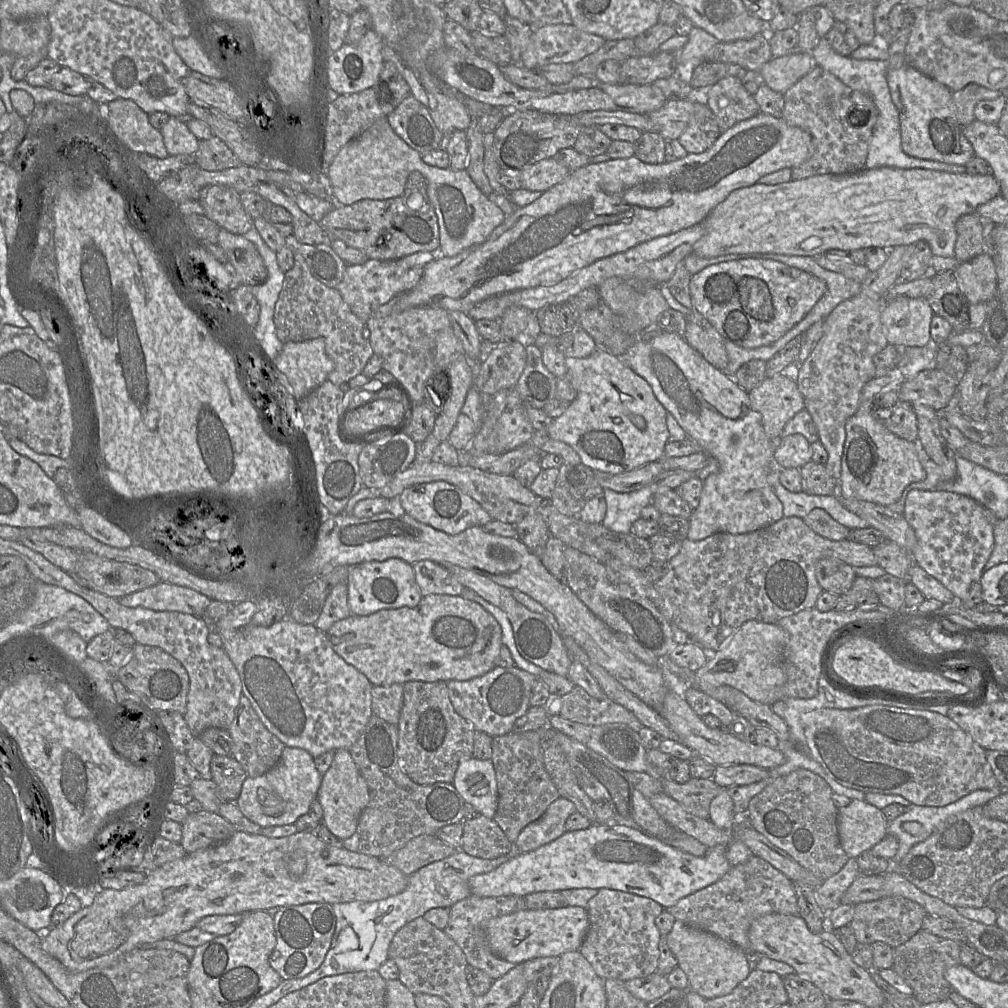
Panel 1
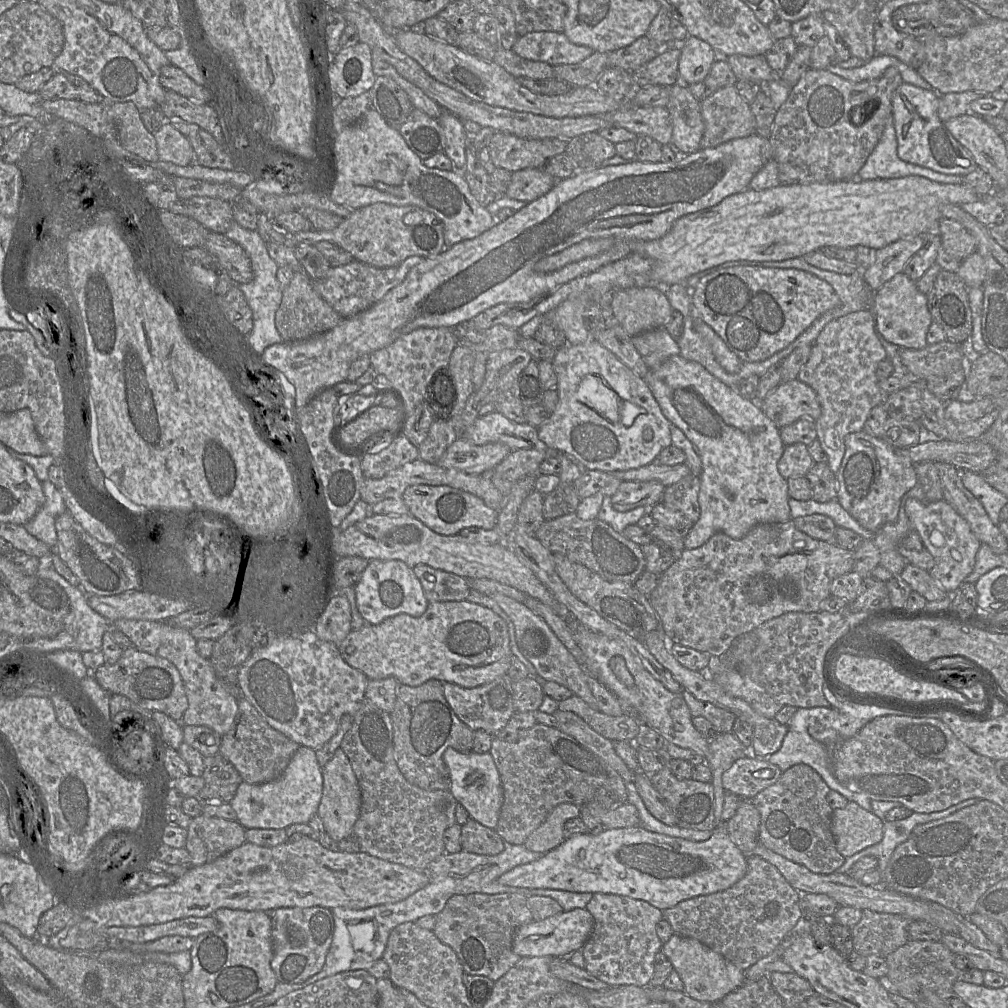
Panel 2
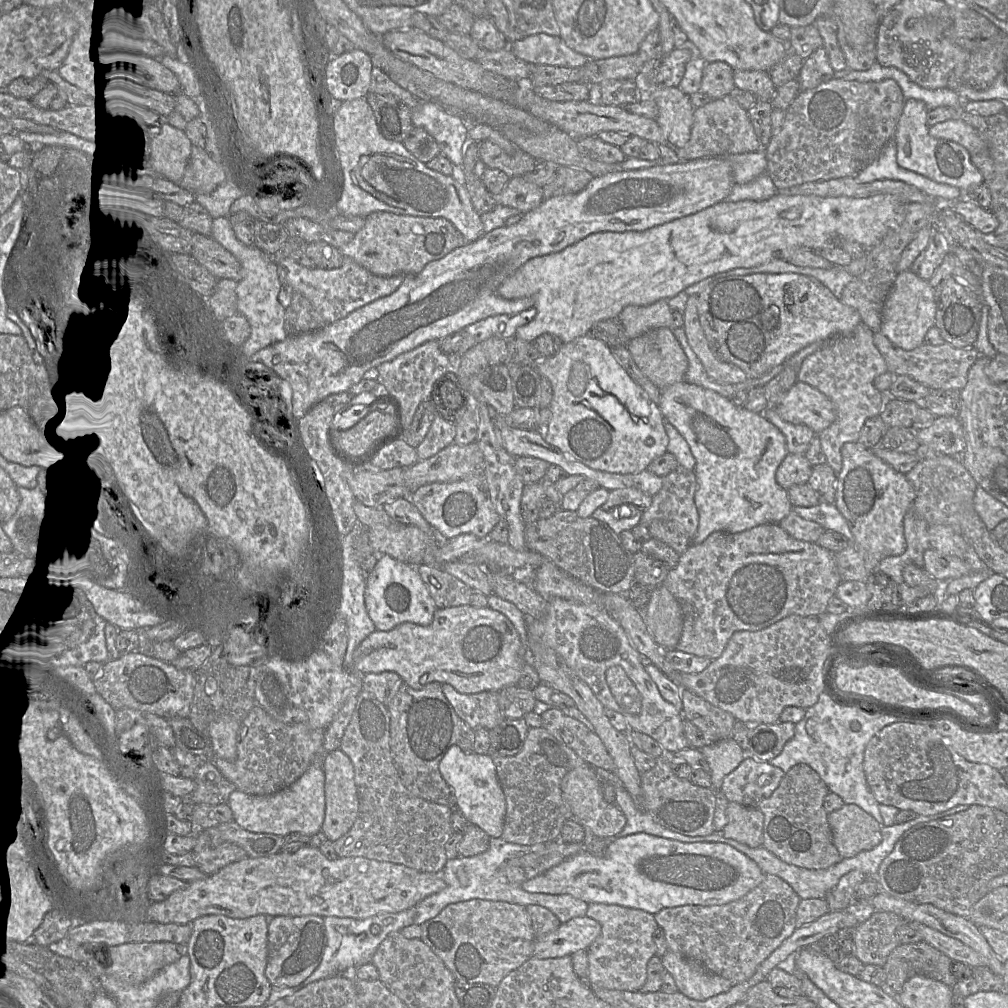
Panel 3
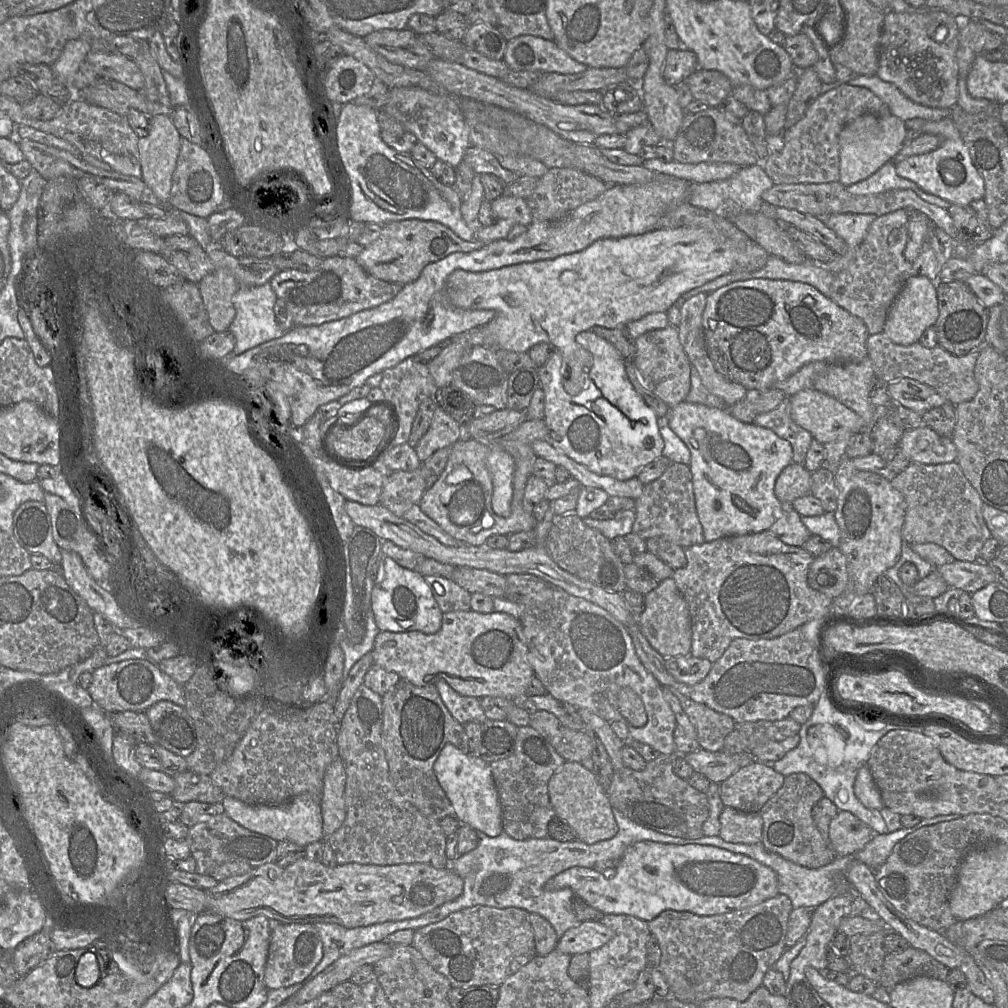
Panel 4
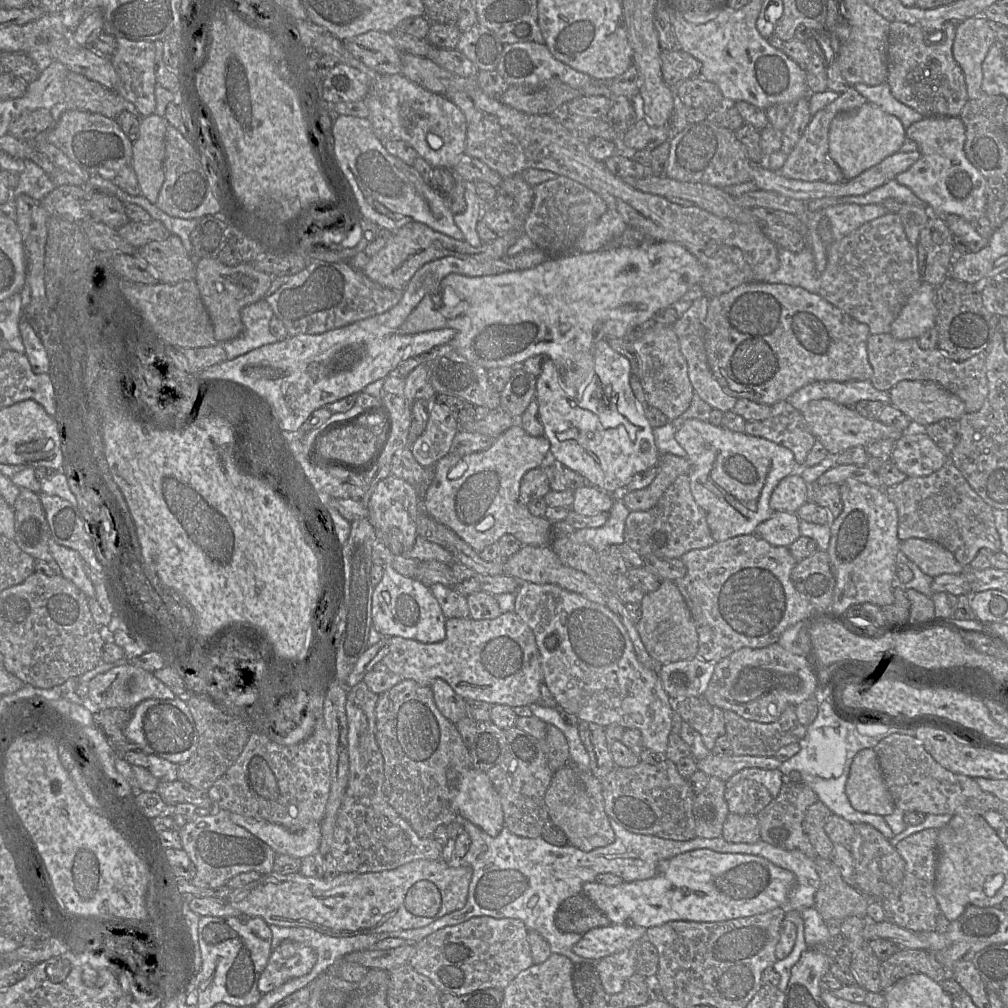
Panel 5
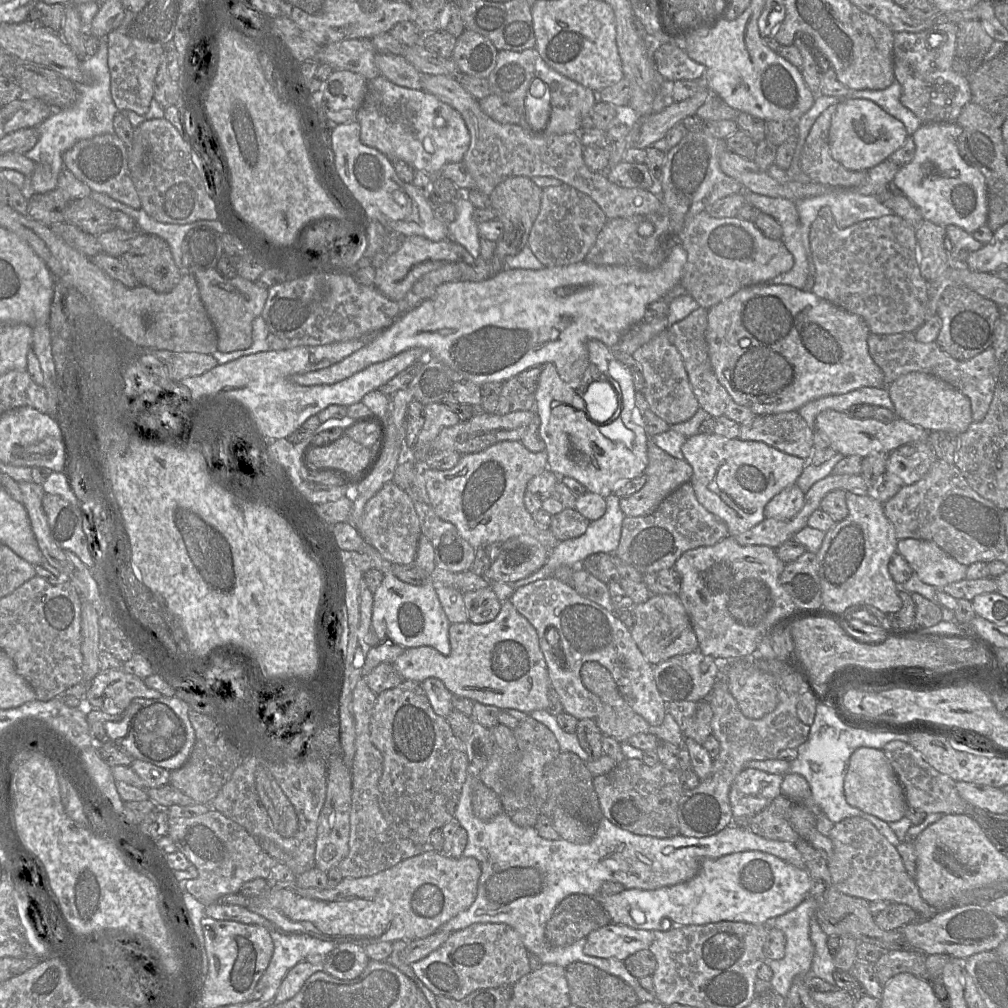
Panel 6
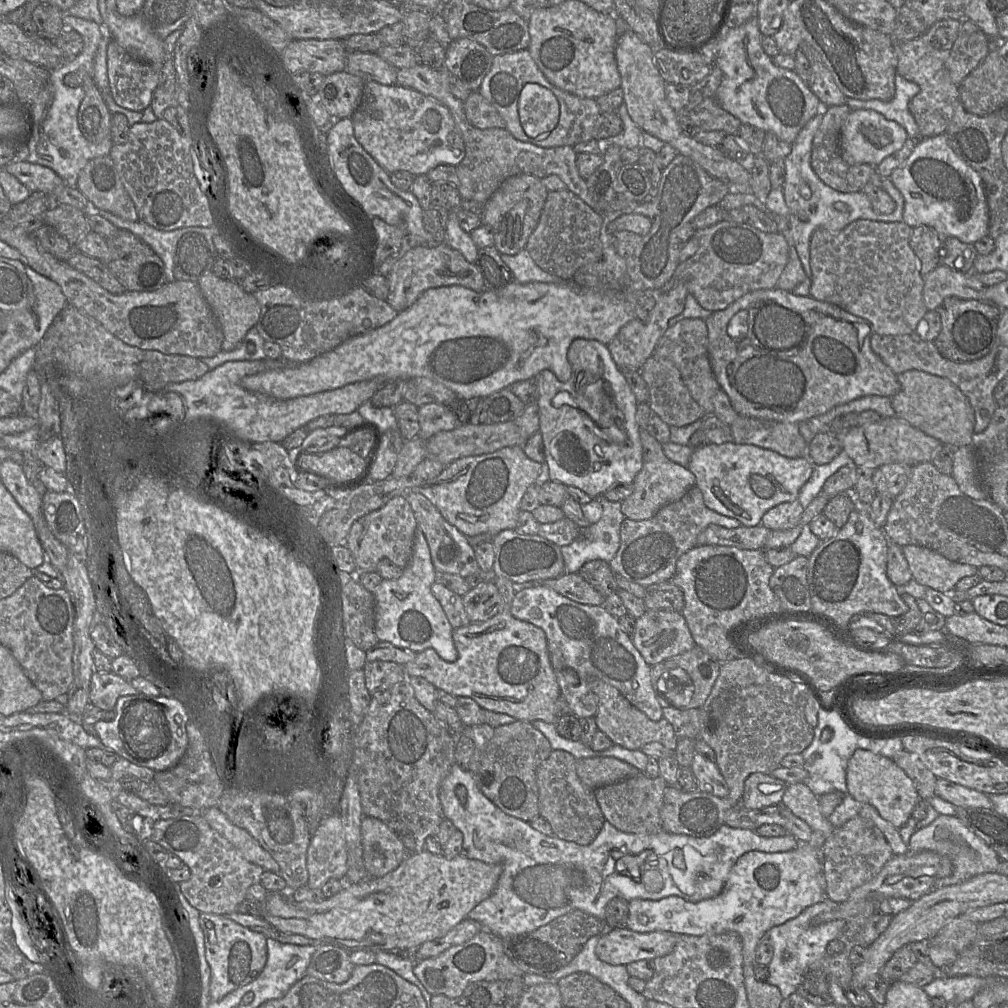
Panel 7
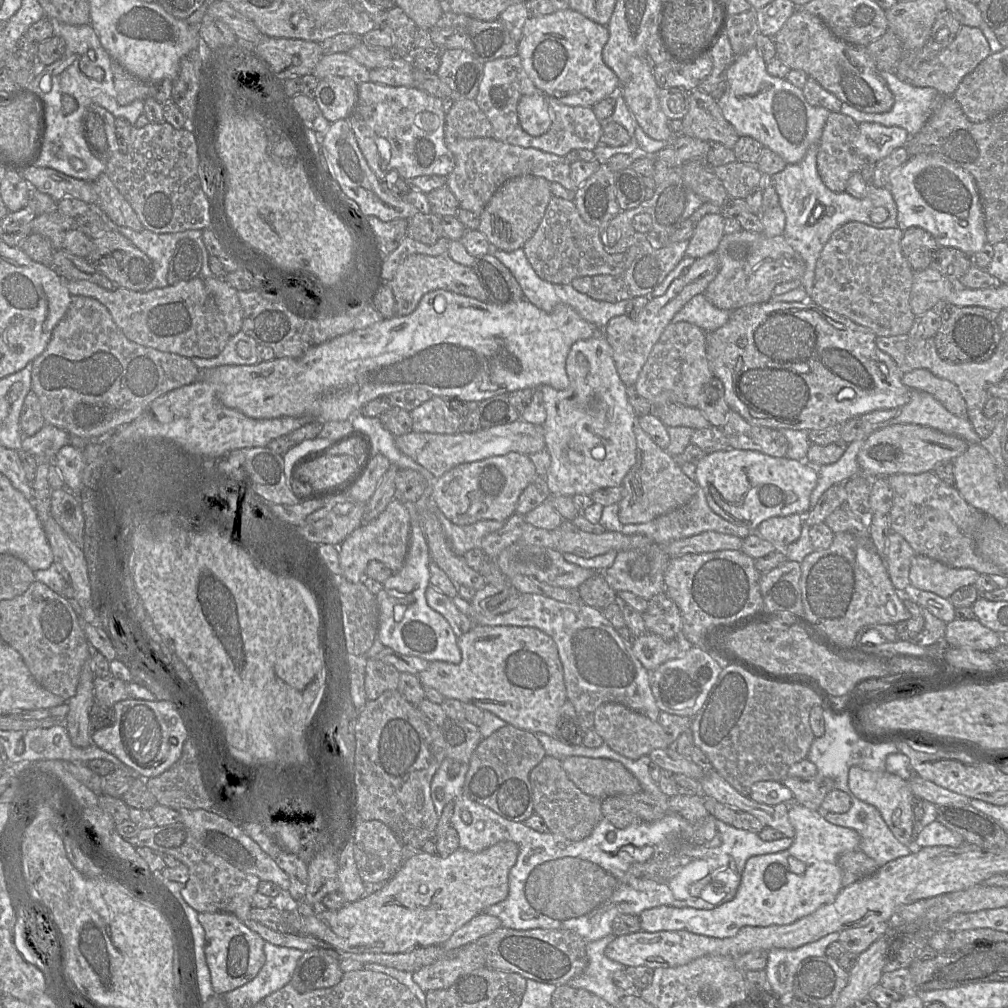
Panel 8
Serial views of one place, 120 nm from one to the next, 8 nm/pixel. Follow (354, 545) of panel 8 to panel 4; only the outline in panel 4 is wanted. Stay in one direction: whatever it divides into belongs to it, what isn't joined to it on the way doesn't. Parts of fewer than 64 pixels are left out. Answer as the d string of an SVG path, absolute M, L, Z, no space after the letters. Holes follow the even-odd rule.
M423 465L413 471L386 474L379 504L398 517L403 517L413 505L418 505L426 491Z

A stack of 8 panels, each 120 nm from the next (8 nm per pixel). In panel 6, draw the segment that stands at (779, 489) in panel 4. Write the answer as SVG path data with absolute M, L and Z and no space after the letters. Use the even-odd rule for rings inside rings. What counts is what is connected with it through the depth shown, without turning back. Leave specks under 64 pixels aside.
M796 483L784 488L766 504L765 518L789 521L802 509L804 496Z

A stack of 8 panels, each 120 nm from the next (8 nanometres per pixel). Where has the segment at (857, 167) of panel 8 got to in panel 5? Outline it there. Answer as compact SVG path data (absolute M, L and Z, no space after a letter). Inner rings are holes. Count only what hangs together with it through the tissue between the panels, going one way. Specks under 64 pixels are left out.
M853 86L839 94L832 103L820 109L811 117L803 135L794 149L787 155L779 173L787 178L803 181L822 181L827 183L841 183L845 181L840 167L834 162L829 154L829 129L832 119L840 112L859 108L867 102Z

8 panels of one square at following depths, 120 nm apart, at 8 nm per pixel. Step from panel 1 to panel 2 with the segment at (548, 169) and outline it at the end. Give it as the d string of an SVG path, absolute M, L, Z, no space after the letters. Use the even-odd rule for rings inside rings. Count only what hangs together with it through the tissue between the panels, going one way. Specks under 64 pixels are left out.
M528 168L512 173L505 195L509 198L532 202L549 192L557 180L540 168Z

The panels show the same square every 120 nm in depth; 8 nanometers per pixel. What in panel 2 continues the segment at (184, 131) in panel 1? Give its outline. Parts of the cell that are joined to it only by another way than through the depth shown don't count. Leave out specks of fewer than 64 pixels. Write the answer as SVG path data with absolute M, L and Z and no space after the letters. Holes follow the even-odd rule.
M166 121L154 133L154 137L160 161L178 166L186 166L194 163L195 152L188 137L175 129L169 121Z

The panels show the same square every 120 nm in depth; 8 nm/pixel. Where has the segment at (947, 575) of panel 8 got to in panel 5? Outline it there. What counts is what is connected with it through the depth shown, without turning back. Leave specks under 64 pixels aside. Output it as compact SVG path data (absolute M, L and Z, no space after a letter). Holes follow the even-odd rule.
M909 538L901 541L900 551L933 578L941 574L961 574L966 568L949 550L933 540Z

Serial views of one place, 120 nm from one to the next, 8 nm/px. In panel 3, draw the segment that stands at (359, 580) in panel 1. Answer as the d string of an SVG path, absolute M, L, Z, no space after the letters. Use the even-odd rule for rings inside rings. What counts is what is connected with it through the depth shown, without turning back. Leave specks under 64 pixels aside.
M386 554L377 561L366 581L364 600L377 631L389 631L406 622L428 626L432 623L437 609L417 568Z

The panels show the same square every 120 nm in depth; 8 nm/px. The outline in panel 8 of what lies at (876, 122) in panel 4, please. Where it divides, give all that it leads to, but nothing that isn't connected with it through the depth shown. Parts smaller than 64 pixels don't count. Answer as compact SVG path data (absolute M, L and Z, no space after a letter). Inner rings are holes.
M875 122L858 124L858 134L852 142L856 154L867 161L879 161L893 150L903 147L909 139L904 128L887 127Z

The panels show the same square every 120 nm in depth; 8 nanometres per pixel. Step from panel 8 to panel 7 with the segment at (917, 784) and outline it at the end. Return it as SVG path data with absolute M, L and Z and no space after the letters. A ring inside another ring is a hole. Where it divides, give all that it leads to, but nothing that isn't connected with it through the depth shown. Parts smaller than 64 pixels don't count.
M942 778L936 781L935 795L956 807L992 808L992 802L987 794Z

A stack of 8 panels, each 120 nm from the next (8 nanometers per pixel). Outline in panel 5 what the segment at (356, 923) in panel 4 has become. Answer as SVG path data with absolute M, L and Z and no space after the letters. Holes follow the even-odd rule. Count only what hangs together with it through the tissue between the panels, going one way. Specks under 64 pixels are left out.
M414 860L392 870L340 873L335 878L312 878L298 873L282 875L272 871L245 886L233 889L227 900L245 917L261 917L269 925L307 927L334 937L379 934L422 928L442 916L463 908L467 902L473 870L466 865L451 866L440 860Z

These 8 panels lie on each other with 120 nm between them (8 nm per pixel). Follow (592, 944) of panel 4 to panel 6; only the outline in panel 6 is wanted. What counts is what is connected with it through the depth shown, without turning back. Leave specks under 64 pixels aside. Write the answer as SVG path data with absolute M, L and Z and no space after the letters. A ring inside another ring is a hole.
M610 923L586 936L583 952L593 957L624 961L637 951L649 949L653 940L652 930Z

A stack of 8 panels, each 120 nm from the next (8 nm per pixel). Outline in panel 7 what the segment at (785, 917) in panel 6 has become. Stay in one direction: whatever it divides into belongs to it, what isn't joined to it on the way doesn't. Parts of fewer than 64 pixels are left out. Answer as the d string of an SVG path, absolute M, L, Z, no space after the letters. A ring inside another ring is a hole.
M825 897L805 908L798 916L780 925L773 926L767 932L767 937L774 948L772 960L767 965L769 968L767 982L779 988L783 999L796 992L801 984L805 969L813 962L825 957L828 943L841 936L846 922L844 919L816 923L818 915L835 910L838 905L839 903Z

